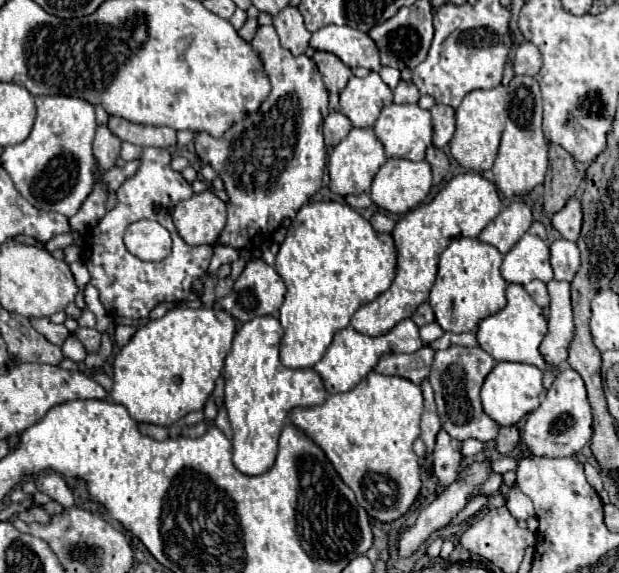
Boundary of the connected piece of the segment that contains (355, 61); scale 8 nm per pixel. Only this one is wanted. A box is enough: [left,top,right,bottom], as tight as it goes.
[310,25,382,71]

